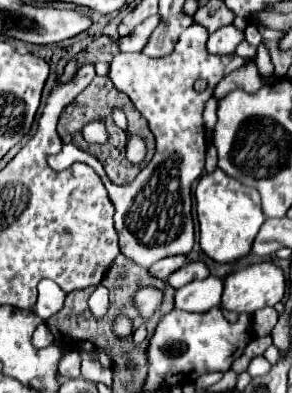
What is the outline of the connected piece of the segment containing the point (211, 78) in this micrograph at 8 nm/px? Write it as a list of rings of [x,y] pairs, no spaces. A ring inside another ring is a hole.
[[[193,23],[191,27],[187,27],[181,33],[181,39],[175,45],[175,51],[167,57],[161,59],[151,59],[147,55],[127,55],[127,53],[119,53],[113,57],[111,61],[111,71],[109,71],[109,79],[113,81],[113,85],[117,87],[117,91],[129,95],[129,99],[133,101],[133,105],[137,107],[137,111],[147,119],[149,129],[155,135],[155,155],[153,159],[141,169],[141,173],[137,175],[133,185],[127,187],[117,187],[109,181],[109,177],[103,171],[103,165],[97,157],[81,151],[79,147],[73,145],[65,145],[63,151],[59,155],[49,157],[49,165],[55,171],[63,171],[69,167],[69,163],[87,163],[89,167],[95,169],[95,173],[103,179],[105,189],[109,193],[109,199],[115,205],[115,229],[119,235],[119,247],[121,253],[133,261],[137,261],[143,267],[151,267],[155,261],[171,257],[171,255],[187,255],[193,247],[193,217],[191,217],[191,187],[193,183],[203,175],[205,171],[205,151],[207,151],[207,141],[205,141],[205,125],[203,122],[203,107],[209,101],[213,87],[229,73],[233,73],[235,69],[243,67],[245,61],[239,55],[211,55],[205,49],[207,43],[208,32],[199,23]],[[205,79],[207,81],[207,89],[203,93],[197,93],[193,89],[195,81]]]

